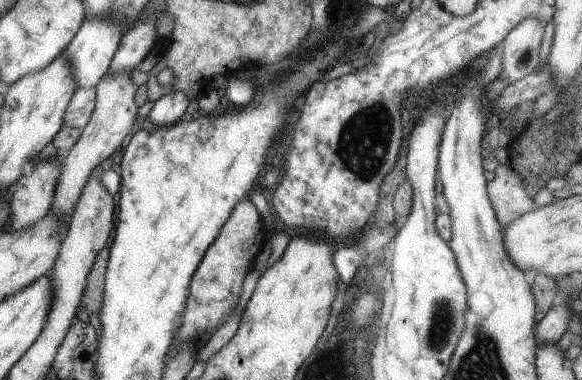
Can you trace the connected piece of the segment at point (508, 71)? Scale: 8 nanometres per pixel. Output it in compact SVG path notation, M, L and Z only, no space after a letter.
M527 18L519 22L502 40L503 60L499 80L510 85L537 68L540 60L539 47L546 25L537 18Z

